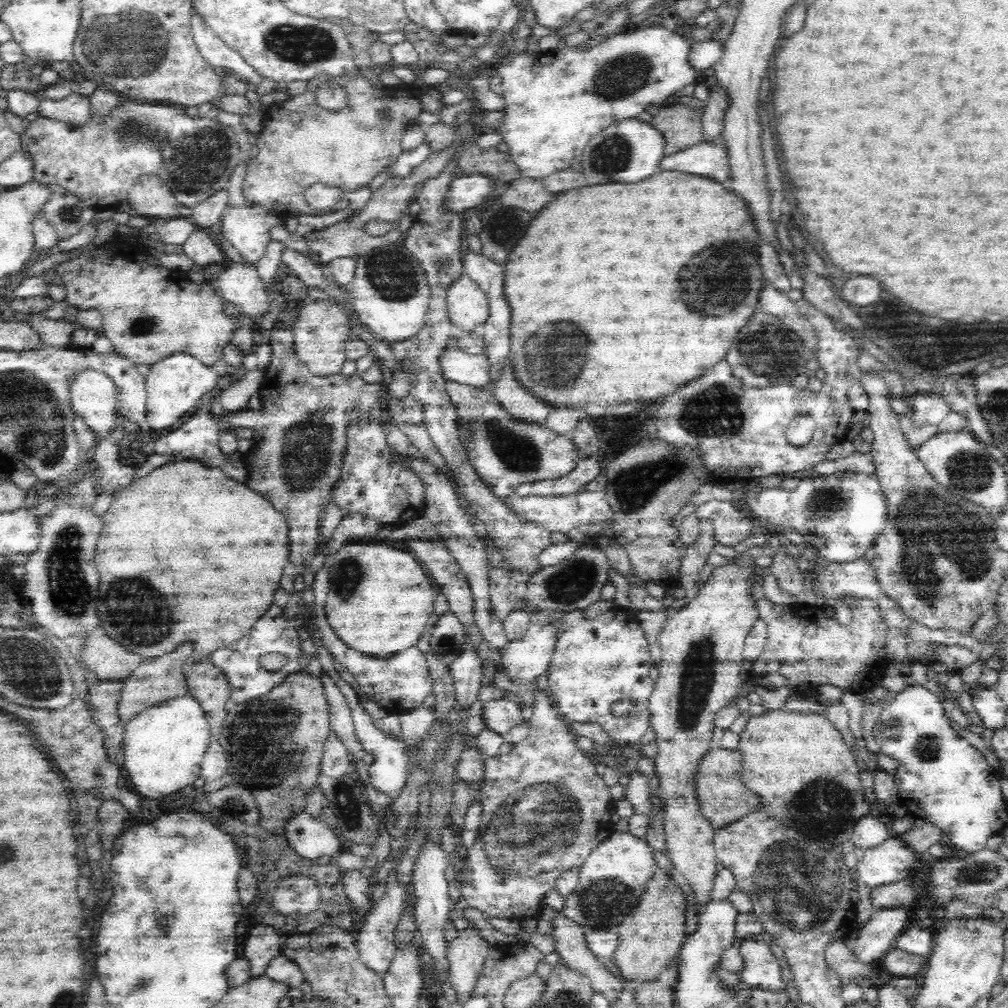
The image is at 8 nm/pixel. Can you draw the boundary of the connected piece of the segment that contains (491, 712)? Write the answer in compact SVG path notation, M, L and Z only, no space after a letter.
M492 699L482 703L478 710L481 712L485 727L502 737L516 724L523 722L522 707L514 699Z

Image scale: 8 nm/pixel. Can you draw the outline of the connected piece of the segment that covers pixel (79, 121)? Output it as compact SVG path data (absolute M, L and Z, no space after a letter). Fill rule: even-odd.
M78 93L67 94L60 100L44 99L39 102L38 113L72 126L82 126L93 114L90 97Z

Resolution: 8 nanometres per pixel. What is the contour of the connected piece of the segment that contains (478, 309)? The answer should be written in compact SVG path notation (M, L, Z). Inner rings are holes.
M463 274L449 287L447 311L456 329L472 333L482 329L487 322L489 301L478 284Z

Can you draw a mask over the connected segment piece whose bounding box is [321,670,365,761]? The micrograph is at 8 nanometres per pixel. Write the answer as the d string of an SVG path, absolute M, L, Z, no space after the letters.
M326 670L322 671L321 681L329 708L329 729L344 744L349 753L354 755L354 761L362 760L365 752L356 737L347 698Z

